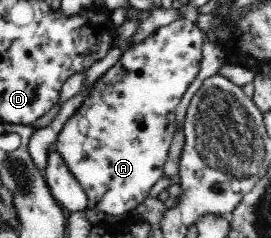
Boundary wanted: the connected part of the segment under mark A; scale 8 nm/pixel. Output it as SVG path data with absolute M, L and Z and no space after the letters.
M182 18L168 24L168 26L158 28L158 30L149 35L144 42L134 44L134 46L130 46L128 50L124 50L120 59L94 83L94 88L92 88L90 94L84 98L82 106L74 112L74 116L70 116L70 118L66 120L66 124L64 124L59 132L54 145L58 153L62 155L62 159L70 169L70 172L74 175L74 178L76 178L80 186L84 189L88 199L88 209L103 212L107 216L118 216L122 218L122 216L132 212L136 206L140 206L140 204L147 199L150 188L162 178L164 163L166 162L169 146L176 130L176 123L174 122L174 120L176 120L176 108L178 108L182 96L186 94L186 89L196 76L198 76L198 72L200 72L202 46L204 46L204 33L202 33L202 30L198 28L196 23L189 19Z

